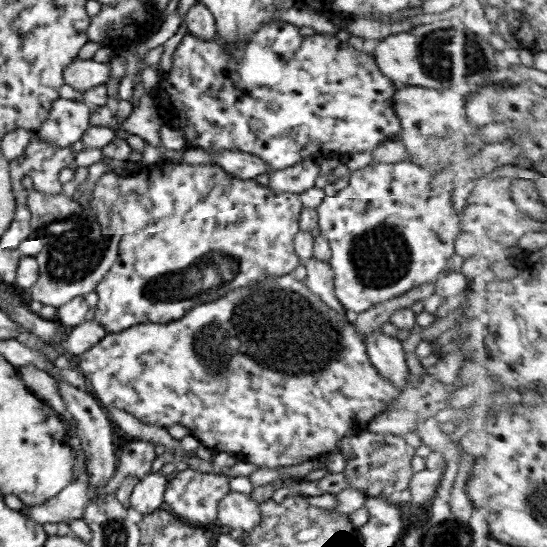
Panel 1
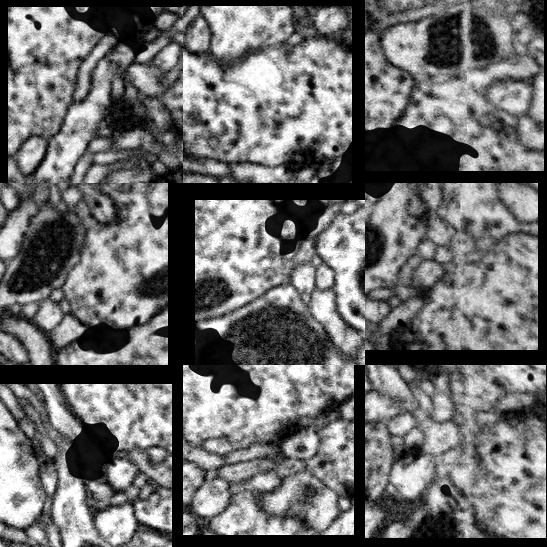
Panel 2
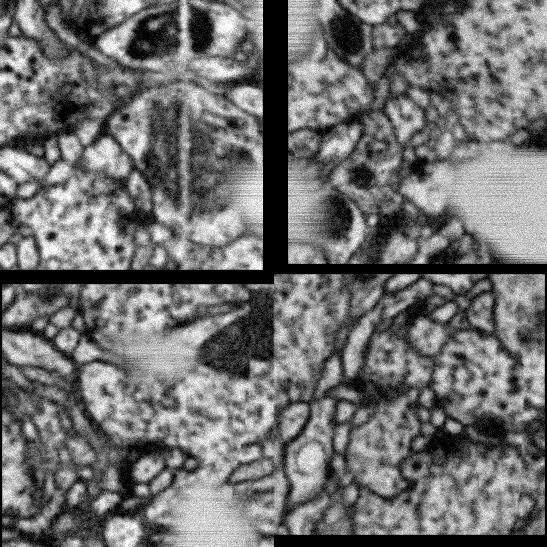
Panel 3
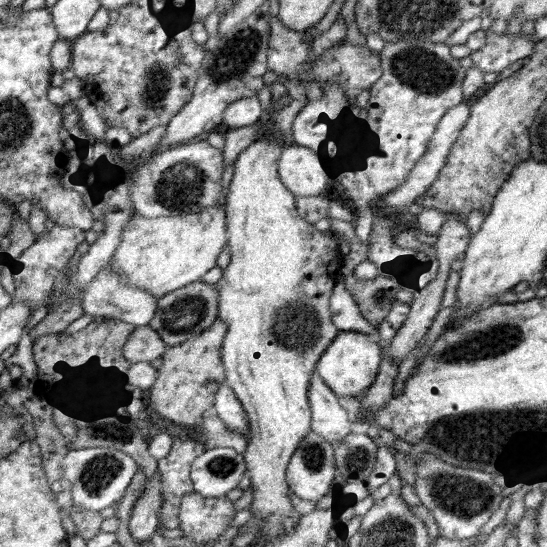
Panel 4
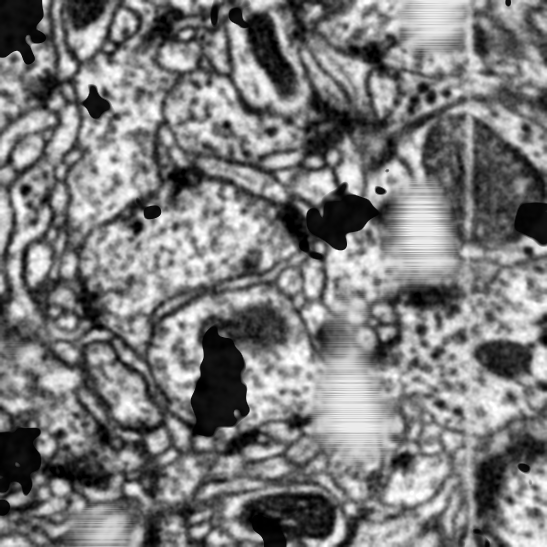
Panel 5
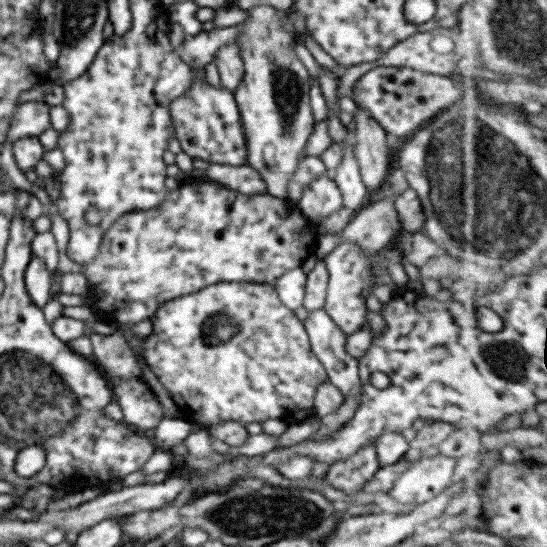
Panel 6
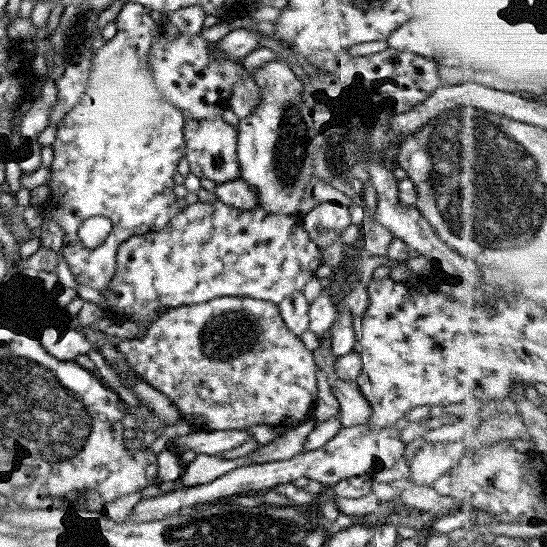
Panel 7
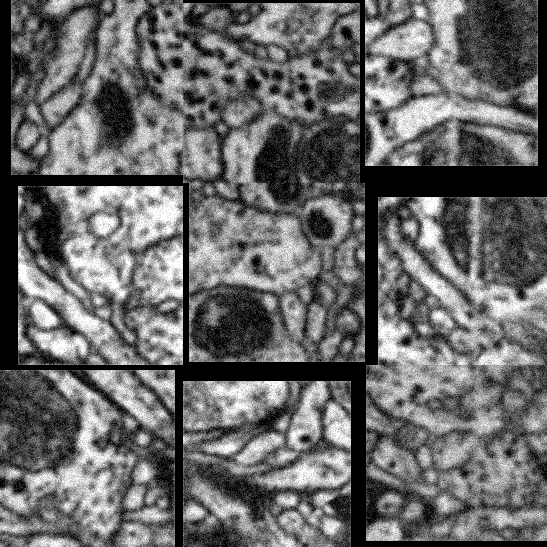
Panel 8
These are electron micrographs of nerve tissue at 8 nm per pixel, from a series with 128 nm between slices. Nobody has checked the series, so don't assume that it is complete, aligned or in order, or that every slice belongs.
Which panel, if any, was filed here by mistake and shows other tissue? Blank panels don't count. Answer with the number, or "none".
4

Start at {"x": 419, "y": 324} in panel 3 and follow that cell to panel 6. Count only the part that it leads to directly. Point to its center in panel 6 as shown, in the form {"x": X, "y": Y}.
{"x": 197, "y": 52}

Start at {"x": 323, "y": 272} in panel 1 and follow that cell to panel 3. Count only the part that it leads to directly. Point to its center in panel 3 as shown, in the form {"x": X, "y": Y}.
{"x": 352, "y": 39}

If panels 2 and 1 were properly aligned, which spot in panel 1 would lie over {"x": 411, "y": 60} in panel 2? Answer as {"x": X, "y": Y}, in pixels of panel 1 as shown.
{"x": 403, "y": 72}

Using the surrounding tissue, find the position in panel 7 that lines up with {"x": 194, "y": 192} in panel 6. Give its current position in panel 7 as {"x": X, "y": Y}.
{"x": 196, "y": 206}

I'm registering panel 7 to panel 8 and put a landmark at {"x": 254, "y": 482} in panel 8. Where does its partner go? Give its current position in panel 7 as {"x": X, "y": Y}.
{"x": 277, "y": 472}

